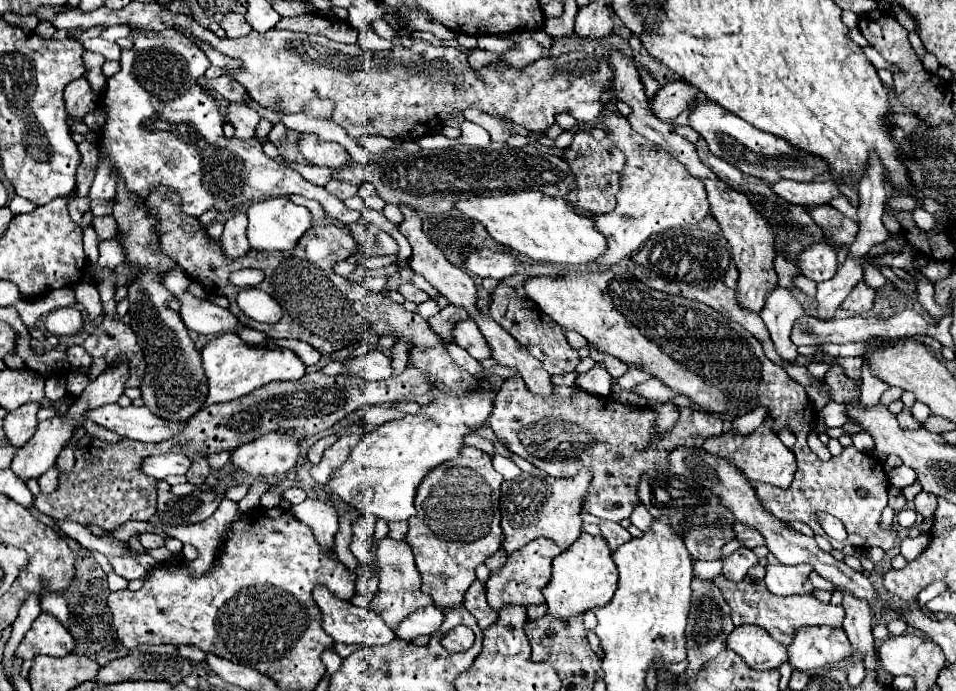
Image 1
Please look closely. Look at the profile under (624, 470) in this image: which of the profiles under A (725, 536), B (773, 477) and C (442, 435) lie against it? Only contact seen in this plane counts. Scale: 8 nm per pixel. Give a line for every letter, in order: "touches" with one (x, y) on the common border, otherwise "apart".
A: touches (643, 476)
B: touches (712, 435)
C: touches (492, 407)

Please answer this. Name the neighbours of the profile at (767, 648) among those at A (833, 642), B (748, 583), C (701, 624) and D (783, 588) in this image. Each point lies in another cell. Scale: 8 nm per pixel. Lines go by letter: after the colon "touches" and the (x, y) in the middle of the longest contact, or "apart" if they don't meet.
A: touches (788, 653)
B: touches (764, 630)
C: touches (728, 635)
D: apart

